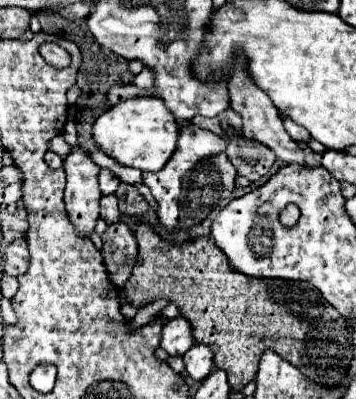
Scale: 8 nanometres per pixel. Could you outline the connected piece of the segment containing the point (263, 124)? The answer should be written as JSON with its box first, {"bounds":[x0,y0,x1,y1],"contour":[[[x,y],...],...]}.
{"bounds":[229,58,305,164],"contour":[[[241,58],[235,62],[233,78],[229,80],[229,104],[243,118],[243,136],[249,136],[249,140],[257,140],[257,142],[269,146],[275,152],[275,156],[279,156],[283,162],[305,164],[301,146],[285,132],[283,120],[281,120],[277,108],[273,106],[273,102],[269,100],[269,96],[249,80],[249,76],[245,74],[245,62]]]}

